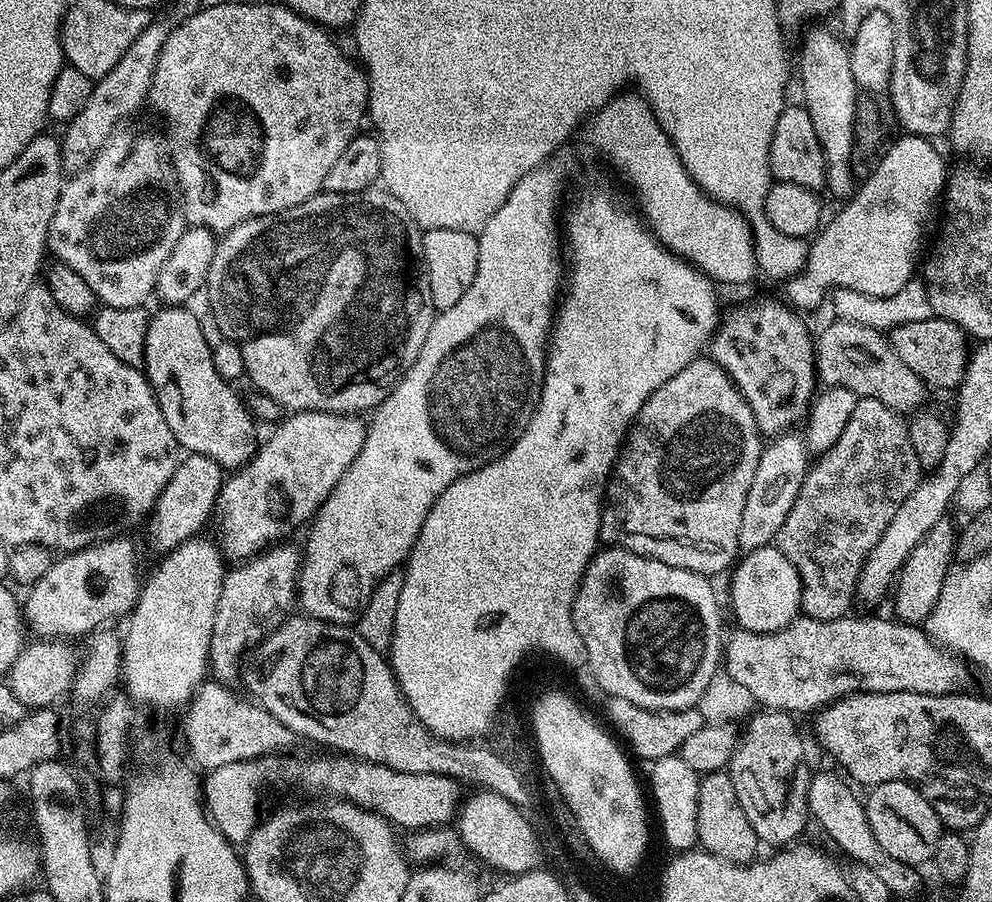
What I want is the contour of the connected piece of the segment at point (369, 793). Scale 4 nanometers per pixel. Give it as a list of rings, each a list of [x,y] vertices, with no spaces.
[[[269,754],[258,756],[254,760],[226,762],[226,766],[211,769],[202,780],[202,803],[209,820],[233,846],[243,846],[248,843],[261,815],[260,795],[263,794],[264,787],[267,784],[296,783],[300,783],[304,792],[316,792],[312,794],[324,798],[349,800],[368,812],[377,812],[397,829],[427,830],[451,825],[457,819],[462,803],[462,785],[453,776],[406,774],[347,754],[328,755],[332,756],[284,760],[288,758],[280,754]]]

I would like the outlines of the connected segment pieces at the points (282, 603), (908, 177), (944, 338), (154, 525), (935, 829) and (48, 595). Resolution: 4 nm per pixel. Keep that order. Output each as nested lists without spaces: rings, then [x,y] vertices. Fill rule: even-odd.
[[[277,542],[265,548],[259,556],[237,563],[233,567],[236,569],[233,572],[231,569],[224,577],[208,651],[211,675],[221,684],[232,686],[235,680],[241,679],[242,665],[249,653],[293,611],[298,596],[302,552],[288,543],[292,542]]]
[[[901,134],[884,152],[876,169],[864,180],[864,185],[853,191],[848,204],[832,221],[825,223],[815,233],[808,250],[808,261],[804,270],[787,281],[786,300],[797,310],[816,308],[820,299],[827,297],[830,290],[849,288],[863,295],[883,297],[898,294],[913,279],[918,268],[920,243],[924,240],[924,227],[932,216],[932,207],[937,207],[946,187],[949,169],[944,168],[944,156],[926,136]]]
[[[931,315],[928,320],[920,322],[906,322],[890,332],[890,343],[894,354],[918,374],[925,385],[936,388],[949,388],[955,390],[960,387],[964,371],[968,368],[970,355],[970,340],[957,324],[949,320]]]
[[[185,455],[176,465],[170,482],[160,492],[156,505],[149,515],[148,540],[159,554],[167,554],[182,542],[203,531],[202,526],[211,519],[217,496],[224,481],[224,470],[206,455]]]
[[[887,780],[881,784],[871,785],[872,792],[866,796],[864,809],[870,822],[870,830],[874,830],[874,838],[878,838],[878,846],[890,854],[898,862],[909,866],[921,866],[936,855],[938,838],[942,825],[934,806],[926,802],[923,791],[915,783],[907,780]]]
[[[113,538],[101,540],[91,548],[81,548],[79,552],[69,552],[53,559],[50,570],[38,578],[27,589],[28,597],[22,600],[22,619],[29,633],[36,638],[72,638],[68,636],[85,637],[89,633],[103,629],[107,620],[115,616],[127,617],[136,600],[140,596],[142,575],[140,564],[136,561],[136,548],[128,538]]]

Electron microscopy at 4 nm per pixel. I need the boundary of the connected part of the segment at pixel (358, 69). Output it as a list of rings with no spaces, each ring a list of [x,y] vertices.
[[[279,2],[272,4],[212,4],[201,7],[190,18],[175,25],[158,56],[158,66],[154,70],[152,85],[148,91],[147,103],[158,115],[164,116],[168,128],[176,132],[176,178],[184,182],[180,194],[184,199],[182,211],[189,225],[210,228],[217,233],[229,232],[247,220],[272,218],[283,214],[288,208],[296,208],[302,202],[316,195],[324,186],[330,166],[338,162],[338,157],[346,146],[361,131],[360,123],[365,123],[368,111],[368,78],[359,63],[351,60],[330,37],[321,25],[313,24],[305,16],[299,16],[290,8],[282,7]]]

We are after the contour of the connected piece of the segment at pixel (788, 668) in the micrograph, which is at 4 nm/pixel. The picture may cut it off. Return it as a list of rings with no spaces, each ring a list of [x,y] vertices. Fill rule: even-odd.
[[[799,615],[777,632],[736,630],[722,648],[723,671],[739,685],[746,686],[757,705],[768,710],[797,714],[815,714],[829,704],[855,692],[913,692],[931,696],[951,696],[965,691],[969,665],[956,653],[940,647],[923,627],[915,623],[899,624],[880,616],[840,616],[837,620],[819,620]]]

